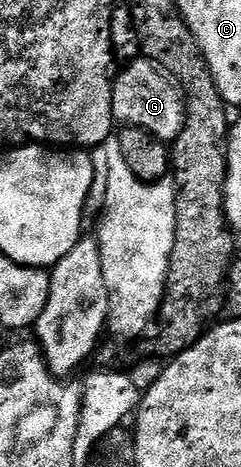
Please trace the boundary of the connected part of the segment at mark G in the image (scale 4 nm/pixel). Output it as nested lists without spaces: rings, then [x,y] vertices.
[[[138,57],[136,60],[128,62],[122,69],[124,70],[116,74],[113,82],[112,113],[114,120],[128,128],[147,130],[160,141],[166,143],[176,141],[185,126],[185,100],[180,86],[148,58]]]

